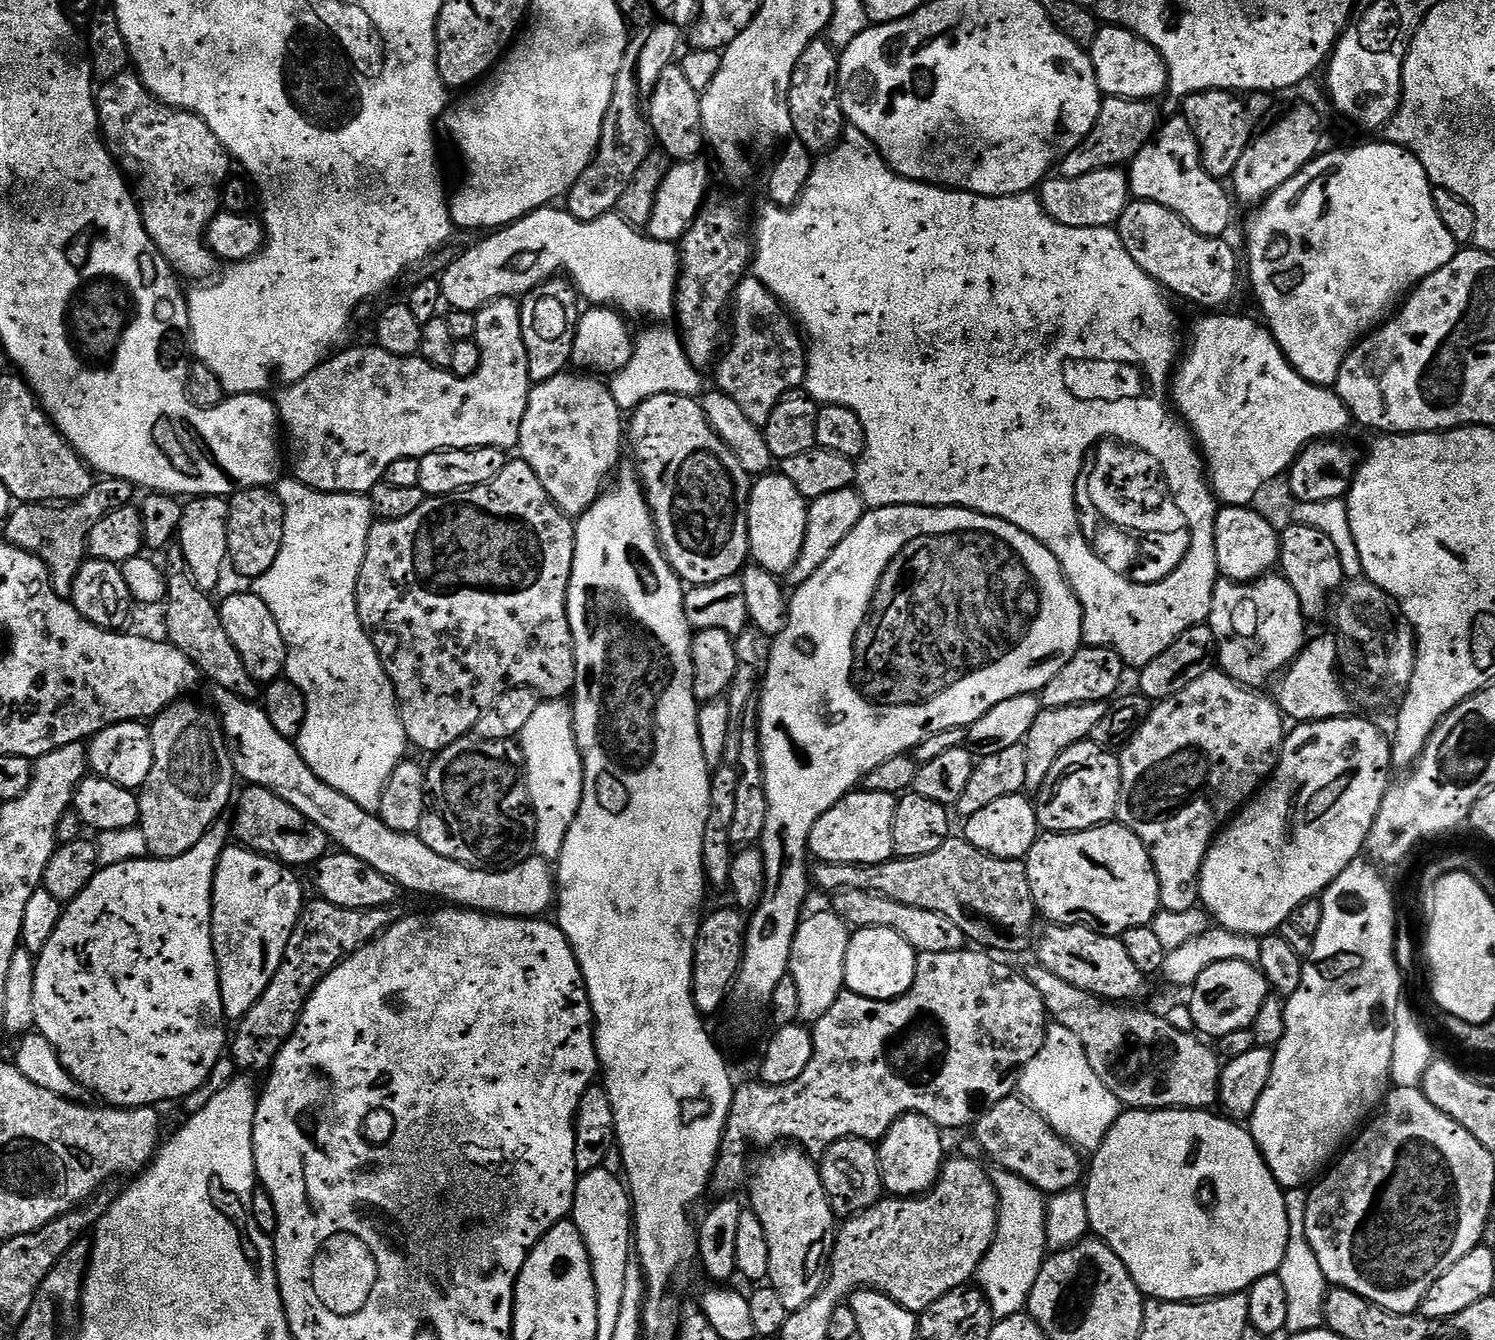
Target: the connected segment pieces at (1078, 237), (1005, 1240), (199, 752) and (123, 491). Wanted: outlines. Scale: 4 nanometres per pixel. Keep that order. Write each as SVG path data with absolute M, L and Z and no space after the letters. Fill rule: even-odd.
M849 127L845 131L840 143L831 152L815 161L808 184L796 204L789 209L779 208L774 203L769 203L767 207L761 210L760 221L757 224L755 221L754 224L754 275L779 298L789 313L795 314L798 320L798 315L800 315L799 323L802 328L802 323L804 323L808 372L804 375L803 391L811 396L817 405L833 404L854 410L854 414L858 414L858 418L862 422L862 430L866 430L866 450L856 466L854 487L869 509L889 508L903 504L913 504L923 508L969 508L971 512L981 512L984 516L1005 520L1018 526L1018 530L1029 532L1032 537L1042 542L1042 546L1046 546L1050 550L1050 554L1054 554L1054 558L1058 558L1060 568L1067 576L1072 592L1078 598L1080 609L1084 611L1083 643L1094 648L1114 649L1129 669L1139 670L1150 662L1154 662L1154 658L1158 658L1158 654L1162 654L1166 650L1170 650L1170 646L1174 646L1174 642L1183 632L1207 621L1212 609L1216 582L1220 576L1220 567L1216 561L1218 501L1208 482L1203 455L1188 425L1183 423L1181 417L1166 403L1166 397L1170 392L1170 377L1177 367L1178 357L1182 352L1180 324L1176 321L1176 312L1172 309L1171 302L1173 303L1173 301L1170 299L1169 293L1161 288L1158 281L1150 278L1146 274L1146 270L1142 270L1138 266L1138 262L1134 262L1134 258L1130 258L1130 254L1126 254L1126 246L1122 246L1120 233L1115 227L1071 228L1062 226L1062 222L1054 222L1054 218L1050 218L1044 213L1044 209L1040 206L1039 195L1032 192L1023 192L1017 196L979 196L973 192L961 192L918 180L907 180L904 176L892 171L884 163L883 156L876 151L873 144L857 128L853 127ZM1092 500L1100 501L1096 505L1092 505Z
M997 1171L994 1183L996 1196L1000 1200L1000 1217L994 1242L982 1258L975 1279L980 1291L990 1302L993 1317L1003 1318L1027 1309L1030 1290L1034 1290L1034 1282L1049 1251L1046 1238L1048 1205L1045 1193L1039 1192L1033 1184L1013 1172Z
M177 702L160 712L150 724L149 732L152 742L152 765L150 766L150 774L146 778L144 787L139 789L140 798L140 822L138 827L142 830L142 834L146 834L146 846L149 853L153 857L161 860L169 860L170 858L178 858L182 854L186 854L194 846L198 846L198 842L202 838L202 834L206 834L212 828L217 820L225 815L224 811L229 811L232 796L232 783L237 783L238 777L235 768L232 767L232 755L228 750L225 742L224 731L220 725L219 717L213 712L207 712L204 708L199 708L196 704L184 704L185 702Z
M100 478L93 483L92 489L81 500L73 500L63 506L55 503L26 504L17 503L8 513L8 519L3 525L3 535L15 548L34 554L48 567L48 577L52 579L52 588L58 595L71 597L72 583L78 570L88 556L88 535L90 530L106 514L115 508L131 505L134 486L128 480Z

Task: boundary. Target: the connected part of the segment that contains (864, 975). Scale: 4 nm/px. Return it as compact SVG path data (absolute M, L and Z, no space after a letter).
M858 928L848 937L846 950L846 974L844 986L847 991L871 1000L897 1000L910 990L916 977L915 948L894 930L889 928Z

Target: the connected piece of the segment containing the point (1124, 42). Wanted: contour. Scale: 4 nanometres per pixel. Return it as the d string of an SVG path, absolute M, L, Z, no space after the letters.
M1101 27L1092 43L1090 55L1096 81L1105 97L1117 96L1127 100L1155 101L1156 96L1169 91L1168 67L1162 54L1158 54L1158 50L1150 46L1150 42L1146 42L1128 28Z

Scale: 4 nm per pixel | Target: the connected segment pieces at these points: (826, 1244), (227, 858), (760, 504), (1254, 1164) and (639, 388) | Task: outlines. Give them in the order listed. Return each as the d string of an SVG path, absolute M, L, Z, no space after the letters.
M776 1146L771 1150L765 1151L761 1156L764 1157L762 1157L757 1164L755 1161L754 1175L750 1180L750 1188L752 1184L752 1204L750 1204L750 1210L762 1222L762 1226L766 1230L766 1243L770 1245L770 1270L768 1271L767 1283L774 1290L778 1290L778 1298L782 1298L782 1302L786 1305L786 1310L788 1312L797 1312L799 1308L809 1304L809 1302L812 1301L815 1296L822 1291L822 1289L824 1289L830 1271L830 1257L832 1255L834 1237L838 1231L838 1217L836 1213L832 1211L832 1207L828 1201L828 1195L822 1186L822 1178L820 1177L820 1170L817 1161L809 1156L803 1148L799 1146Z
M229 846L220 855L212 883L212 945L218 966L225 1021L238 1022L246 1014L250 1014L250 1006L254 1006L254 1002L262 998L278 966L282 966L286 942L290 942L290 934L294 934L294 926L306 903L304 888L292 872L295 871L289 865L260 852L251 852L243 846Z
M782 474L761 476L748 496L748 550L759 567L773 574L786 574L800 557L806 538L809 501Z
M1157 1108L1155 1110L1124 1110L1106 1134L1104 1141L1095 1149L1096 1157L1090 1160L1086 1172L1086 1187L1083 1189L1091 1231L1111 1246L1114 1254L1122 1258L1130 1278L1140 1287L1145 1297L1154 1300L1210 1300L1218 1296L1229 1296L1235 1292L1247 1293L1258 1278L1280 1271L1280 1263L1288 1245L1288 1215L1284 1201L1285 1189L1272 1177L1260 1147L1247 1127L1231 1118L1215 1116L1212 1110L1190 1108Z
M668 326L651 328L654 329L637 335L630 362L621 373L615 373L611 377L609 388L622 412L633 411L654 394L672 393L697 399L703 393L703 375L690 362L679 333L675 329L668 329Z

